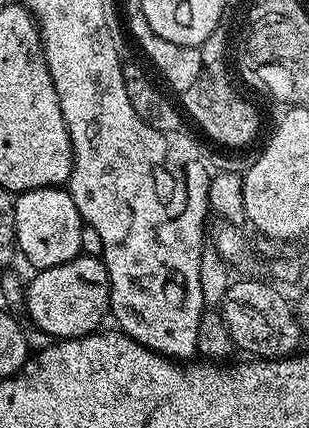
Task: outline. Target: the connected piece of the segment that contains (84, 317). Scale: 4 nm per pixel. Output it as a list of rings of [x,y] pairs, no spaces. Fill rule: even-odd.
[[[78,256],[61,265],[41,269],[23,290],[22,305],[28,308],[31,324],[52,339],[84,337],[101,328],[100,320],[109,312],[108,272],[100,257]]]

